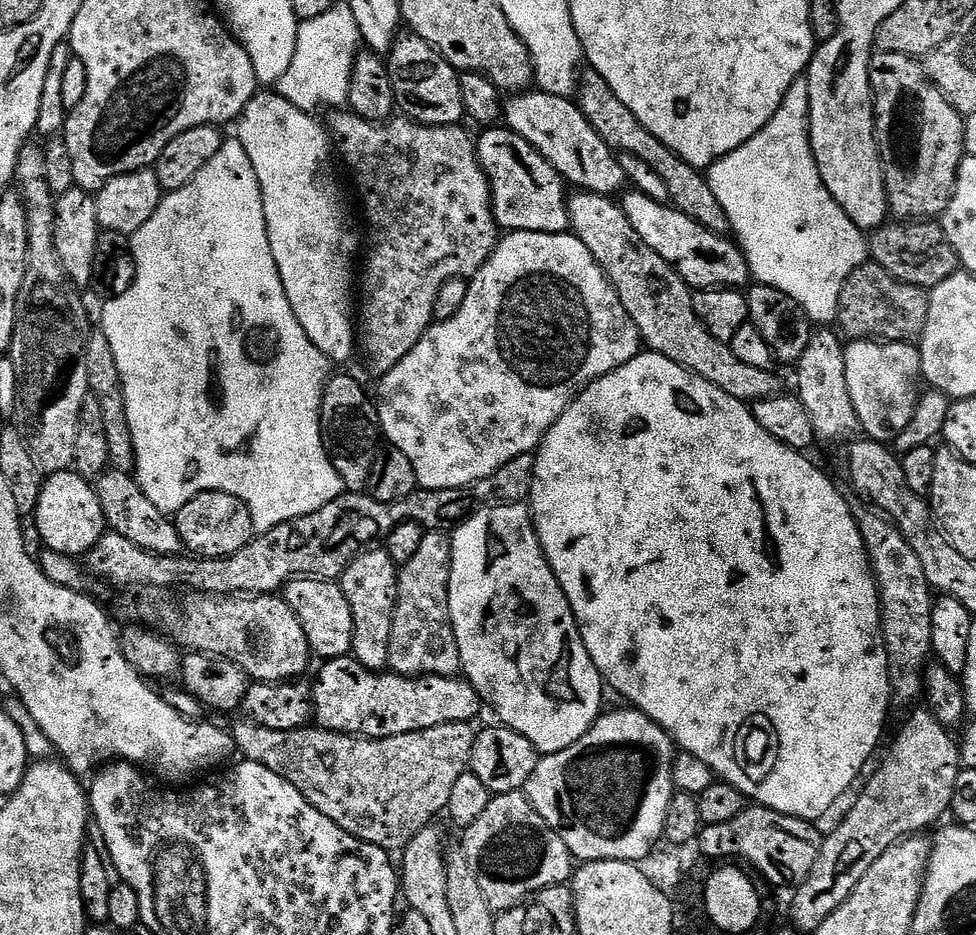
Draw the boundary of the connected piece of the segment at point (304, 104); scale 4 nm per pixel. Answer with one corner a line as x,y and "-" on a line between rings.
338,2
330,10
326,10
326,14
318,14
318,18
303,21
296,29
294,62
290,62
290,70
286,70
286,74
282,74
278,85
280,95
285,96
291,104
298,106
303,112
315,113
316,108
343,109
348,102
352,67
356,64
356,58
361,48
362,41
358,22
354,22
354,10
350,10
350,6
346,2

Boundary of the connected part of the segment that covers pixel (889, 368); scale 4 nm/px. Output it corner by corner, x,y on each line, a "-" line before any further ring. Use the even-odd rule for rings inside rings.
853,340
845,347
846,386
852,390
854,410
860,416
861,429
871,439
881,442
895,441
896,435
914,418
916,402
921,395
922,373
920,371
920,349
912,342
877,342
874,340

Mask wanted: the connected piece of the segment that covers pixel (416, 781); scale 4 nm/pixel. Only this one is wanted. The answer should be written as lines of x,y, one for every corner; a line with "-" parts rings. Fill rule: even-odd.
251,722
243,723
244,724
236,724
233,728
230,728
230,735
232,739
236,741
239,755
242,754
241,757
243,757
244,760
253,760
262,766
266,766
266,770
274,770
274,774
286,778
286,782
290,782
290,786
297,788
322,814
326,814
326,818
330,818
330,822
342,826
342,830
346,830
346,834
350,834
354,838
358,838
367,844
385,848
389,854
395,853
395,848
397,848
397,850
407,848
410,841
412,841
423,828
427,828
433,823
432,816
438,815
439,812
441,815
441,813
447,809
454,782
458,782
458,778
462,778
462,774
469,771
477,733
477,729
473,727
471,723
443,724
442,726
430,726
426,730
418,730
410,734
398,734
397,736
382,738
381,740
370,740
358,736
345,736
343,732
327,732
325,728
319,726
305,726
298,730
283,732
282,730
264,728
261,724
254,724

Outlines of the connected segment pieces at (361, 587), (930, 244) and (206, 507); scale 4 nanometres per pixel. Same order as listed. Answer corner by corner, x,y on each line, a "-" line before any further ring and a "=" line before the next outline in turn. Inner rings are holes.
365,550
349,564
338,583
350,602
350,614
354,614
354,638
351,655
371,672
388,668
390,658
390,630
396,609
396,585
398,565
386,550
=
936,222
885,223
871,233
870,256
875,264
882,266
882,270
886,270
896,280
900,280
903,284
913,284
925,290
937,288
947,276
952,275
958,268
958,261
954,250
944,238
944,229
=
203,492
190,498
182,510
175,512
174,523
185,549
193,557
206,560
222,560
225,556
239,557
240,551
254,537
250,510
238,498
225,492

